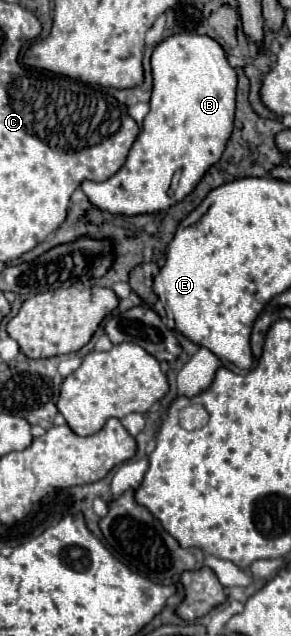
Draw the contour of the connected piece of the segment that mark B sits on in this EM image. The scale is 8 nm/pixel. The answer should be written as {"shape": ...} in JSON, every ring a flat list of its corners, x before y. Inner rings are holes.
{"shape":[[189,33,171,35,155,47,151,55,151,67,153,67,153,93,149,101,151,111,143,119,143,129,129,151,127,163,107,181,81,183,81,189,87,195,87,199,101,211,109,211,115,215,157,213,171,207,173,203,183,201,195,189,195,185,205,175,205,171,219,161,231,137,237,75,235,75,235,69,227,63,225,53,215,39,203,37,203,35,189,35],[177,169,181,169,179,187,177,187,177,193,169,197,167,195,169,183]]}

